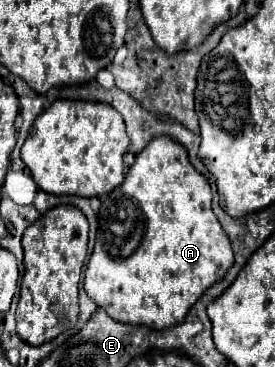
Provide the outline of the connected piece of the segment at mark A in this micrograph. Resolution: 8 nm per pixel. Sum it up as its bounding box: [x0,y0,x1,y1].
[83,138,231,330]

